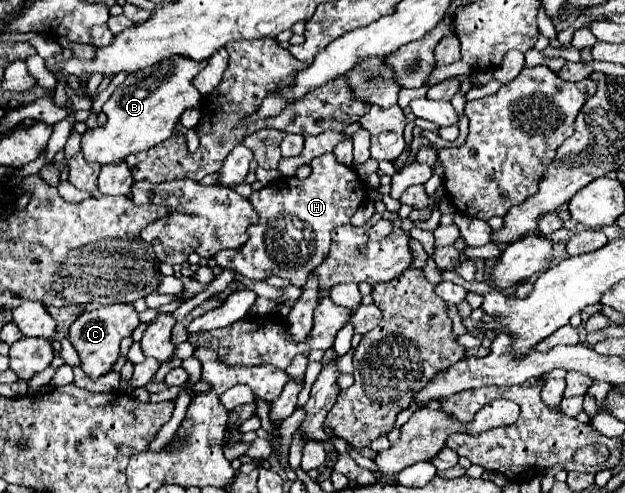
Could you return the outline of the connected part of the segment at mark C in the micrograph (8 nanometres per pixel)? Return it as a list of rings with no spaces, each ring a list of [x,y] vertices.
[[[127,303],[107,305],[107,307],[101,307],[97,311],[89,311],[89,313],[83,313],[81,317],[77,317],[77,321],[69,329],[69,341],[81,359],[81,369],[91,379],[97,379],[97,377],[109,373],[119,357],[121,339],[131,335],[137,325],[139,325],[137,311],[133,309],[133,305],[127,305]]]

